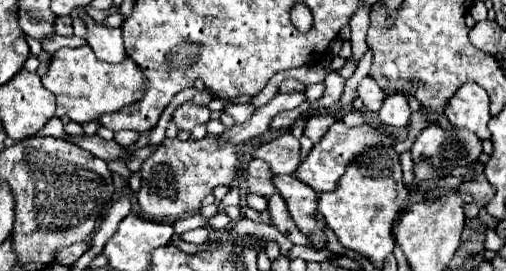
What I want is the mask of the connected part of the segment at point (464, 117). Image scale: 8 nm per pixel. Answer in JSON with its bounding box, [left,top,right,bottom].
[444,83,490,139]

